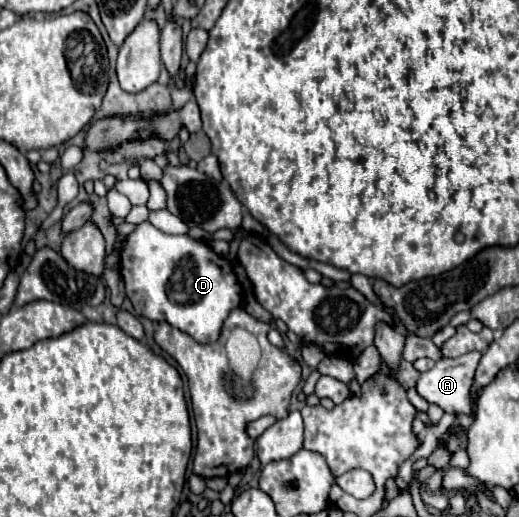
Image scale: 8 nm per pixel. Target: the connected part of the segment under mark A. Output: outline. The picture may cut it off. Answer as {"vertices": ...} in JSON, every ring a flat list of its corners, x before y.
{"vertices":[[468,352,458,358,442,358,436,362,436,366,428,372,420,374,420,380,416,384,418,394,430,402,440,406,444,412,464,412,470,414,470,390,474,386,474,374,478,368,478,362,482,358,482,352]]}

